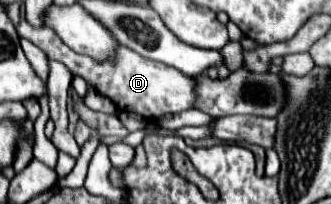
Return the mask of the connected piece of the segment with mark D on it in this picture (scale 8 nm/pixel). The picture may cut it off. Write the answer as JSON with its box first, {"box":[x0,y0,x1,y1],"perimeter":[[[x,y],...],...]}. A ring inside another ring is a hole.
{"box":[17,19,197,121],"perimeter":[[[25,19],[19,21],[17,25],[17,33],[19,37],[27,37],[29,41],[33,41],[49,59],[57,59],[61,63],[65,63],[73,75],[83,77],[85,81],[93,83],[105,97],[109,97],[119,109],[123,111],[135,111],[141,117],[149,119],[149,121],[159,121],[165,115],[177,115],[189,109],[195,109],[195,99],[197,99],[197,81],[189,75],[183,75],[181,71],[157,63],[157,61],[149,61],[137,53],[133,53],[127,47],[117,49],[117,59],[115,63],[97,63],[85,55],[79,55],[75,51],[71,51],[65,43],[61,43],[61,39],[47,27],[43,29],[35,29],[31,27]]]}

